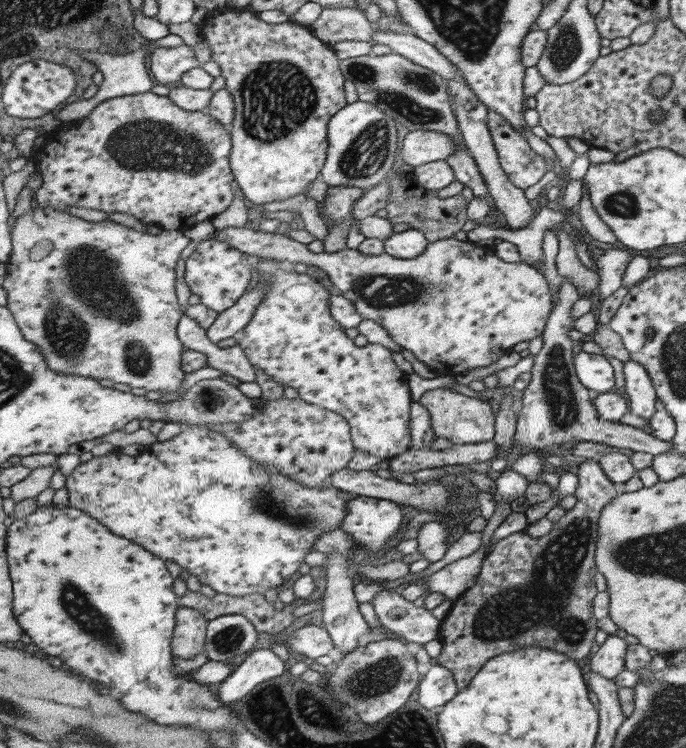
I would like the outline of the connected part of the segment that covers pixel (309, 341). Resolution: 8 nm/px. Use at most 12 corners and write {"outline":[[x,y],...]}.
{"outline":[[281,261],[237,337],[251,364],[342,414],[356,449],[412,448],[408,374],[357,346],[331,292]]}

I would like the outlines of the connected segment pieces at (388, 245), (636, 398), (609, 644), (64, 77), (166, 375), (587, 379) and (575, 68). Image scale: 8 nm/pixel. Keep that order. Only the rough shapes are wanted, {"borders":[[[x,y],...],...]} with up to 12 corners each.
{"borders":[[[409,228],[385,241],[394,258],[418,258],[430,240]],[[638,362],[623,363],[629,411],[648,420],[656,399]],[[609,634],[589,658],[590,672],[614,681],[625,665],[625,642]],[[22,64],[2,96],[14,117],[34,119],[77,92],[73,67]],[[36,208],[7,308],[51,370],[171,394],[184,230]],[[579,351],[572,357],[578,382],[592,393],[613,386],[605,356]],[[586,8],[553,25],[537,64],[547,83],[583,76],[599,56]]]}

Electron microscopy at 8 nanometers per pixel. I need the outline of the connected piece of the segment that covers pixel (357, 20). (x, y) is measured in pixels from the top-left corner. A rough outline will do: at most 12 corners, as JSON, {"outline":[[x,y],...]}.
{"outline":[[323,8],[312,29],[331,46],[377,44],[356,8]]}

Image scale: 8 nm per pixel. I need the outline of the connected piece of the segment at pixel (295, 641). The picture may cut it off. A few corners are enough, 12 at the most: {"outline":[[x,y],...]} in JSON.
{"outline":[[309,625],[292,633],[291,650],[311,659],[334,655],[325,627]]}

